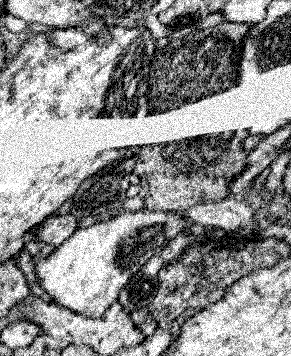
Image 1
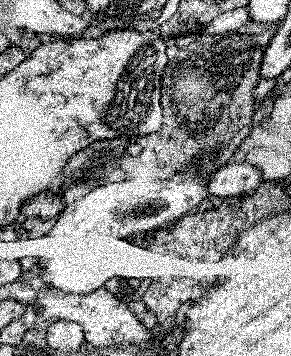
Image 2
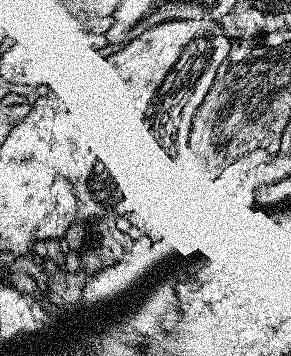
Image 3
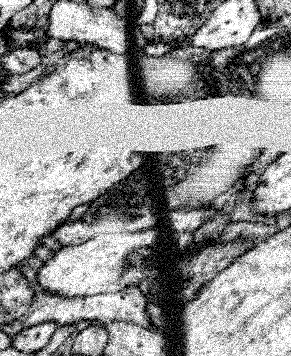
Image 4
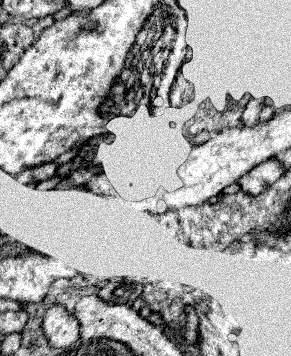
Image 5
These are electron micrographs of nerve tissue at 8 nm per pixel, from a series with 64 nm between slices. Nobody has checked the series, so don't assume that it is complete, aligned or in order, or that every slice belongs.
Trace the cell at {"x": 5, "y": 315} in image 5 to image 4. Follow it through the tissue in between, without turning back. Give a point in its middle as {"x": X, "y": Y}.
{"x": 35, "y": 339}

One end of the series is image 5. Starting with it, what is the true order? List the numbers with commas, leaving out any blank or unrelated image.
5, 3, 2, 1, 4

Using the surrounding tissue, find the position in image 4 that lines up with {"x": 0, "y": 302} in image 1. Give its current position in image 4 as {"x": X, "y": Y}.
{"x": 11, "y": 304}

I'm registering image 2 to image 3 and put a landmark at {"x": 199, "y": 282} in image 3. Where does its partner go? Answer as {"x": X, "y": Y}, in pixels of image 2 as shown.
{"x": 218, "y": 299}

